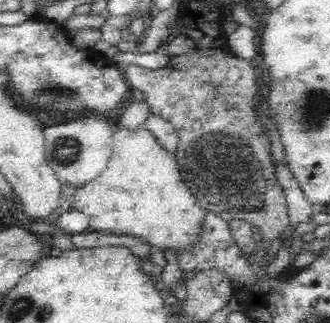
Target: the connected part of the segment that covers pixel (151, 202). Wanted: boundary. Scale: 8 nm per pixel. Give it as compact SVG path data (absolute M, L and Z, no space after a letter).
M118 126L113 135L113 151L107 167L99 177L76 187L74 194L74 210L85 213L90 220L90 231L129 234L140 238L143 243L158 247L161 251L173 249L176 252L186 248L197 237L203 215L206 211L196 205L195 198L183 182L176 156L167 153L159 141L147 128L139 126L131 130Z

